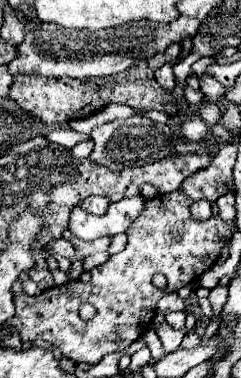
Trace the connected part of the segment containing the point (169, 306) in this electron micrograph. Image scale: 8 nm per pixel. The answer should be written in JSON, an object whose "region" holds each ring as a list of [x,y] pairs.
{"region":[[[173,292],[173,294],[165,294],[159,302],[157,302],[157,310],[161,310],[161,312],[177,312],[177,310],[183,310],[185,308],[185,304],[183,304],[183,300]]]}

